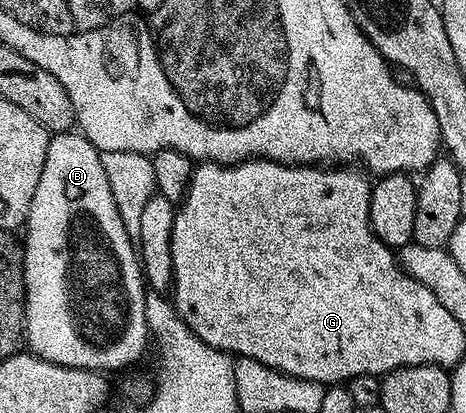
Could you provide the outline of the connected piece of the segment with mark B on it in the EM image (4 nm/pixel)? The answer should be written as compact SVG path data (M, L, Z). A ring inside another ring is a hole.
M79 131L49 136L42 179L38 179L38 191L34 191L34 199L30 203L26 228L23 230L23 233L25 232L24 237L22 233L24 246L24 336L27 348L31 352L55 365L74 367L75 369L95 369L97 371L124 368L127 370L132 367L127 367L127 365L134 364L143 355L144 348L147 345L149 348L150 345L150 334L146 323L146 305L144 303L146 282L140 267L137 248L134 246L134 241L126 233L122 217L118 213L118 207L115 206L113 192L110 191L110 182L106 179L100 154L100 150L94 148Z

